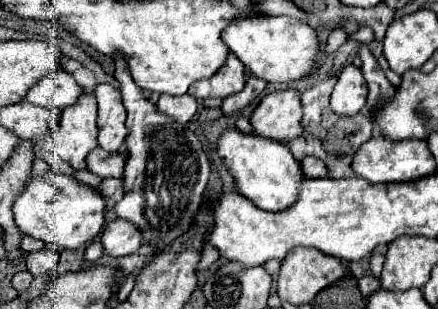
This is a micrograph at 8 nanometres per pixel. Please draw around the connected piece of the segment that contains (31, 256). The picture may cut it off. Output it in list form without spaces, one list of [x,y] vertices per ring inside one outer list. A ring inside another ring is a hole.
[[[42,249],[41,251],[28,253],[27,270],[35,277],[53,271],[59,263],[59,251]]]

